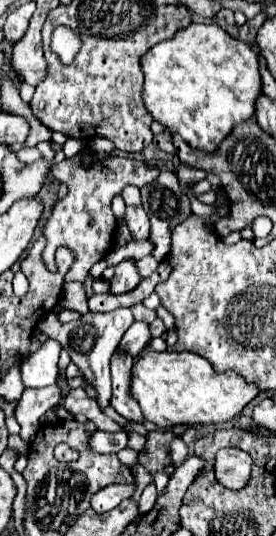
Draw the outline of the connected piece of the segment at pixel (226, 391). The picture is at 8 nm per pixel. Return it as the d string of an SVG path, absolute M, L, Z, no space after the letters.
M143 348L131 370L129 392L141 404L145 420L157 426L175 424L221 424L237 416L249 404L259 388L245 382L235 372L215 372L209 362L193 352L155 352Z

